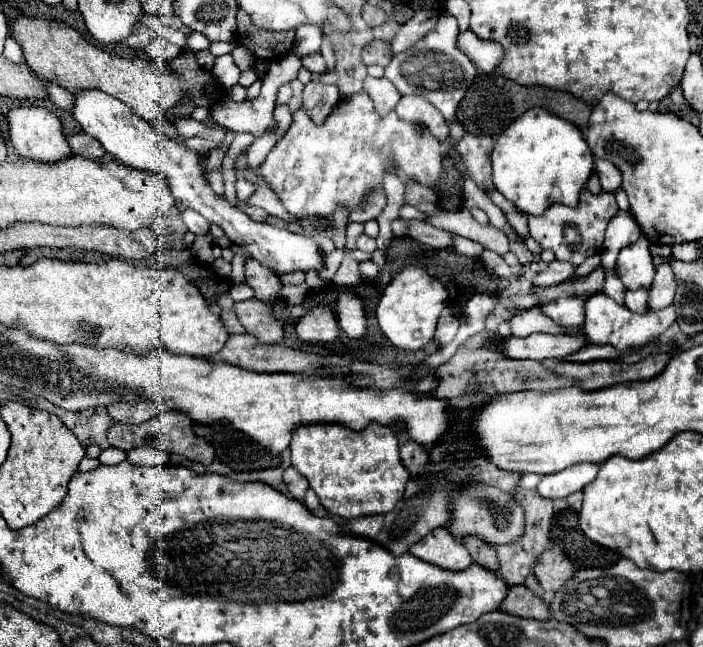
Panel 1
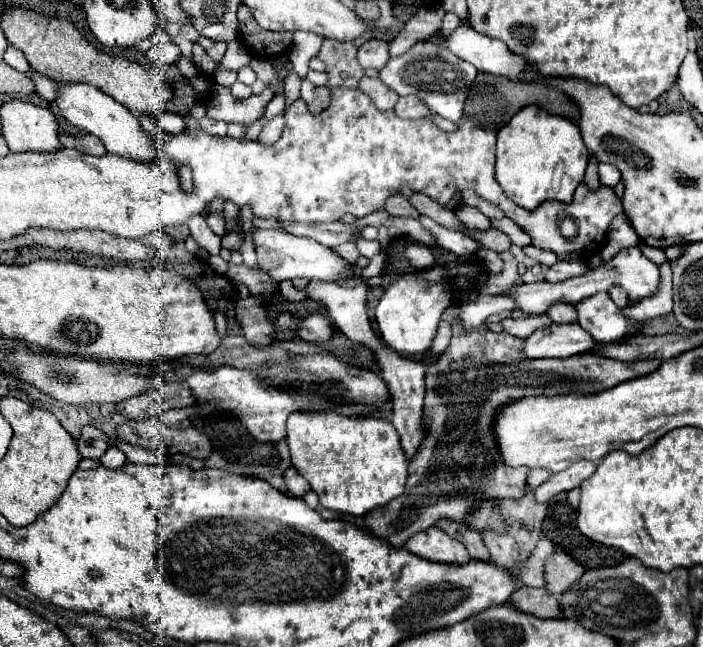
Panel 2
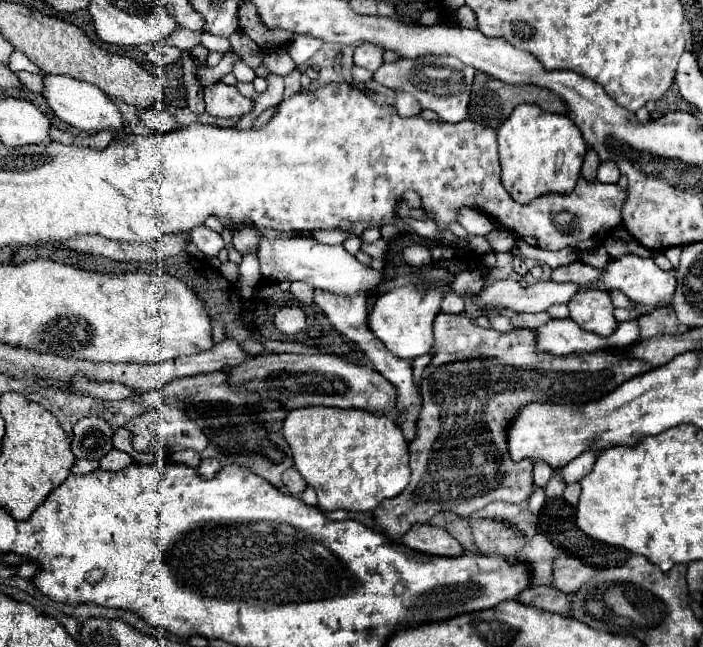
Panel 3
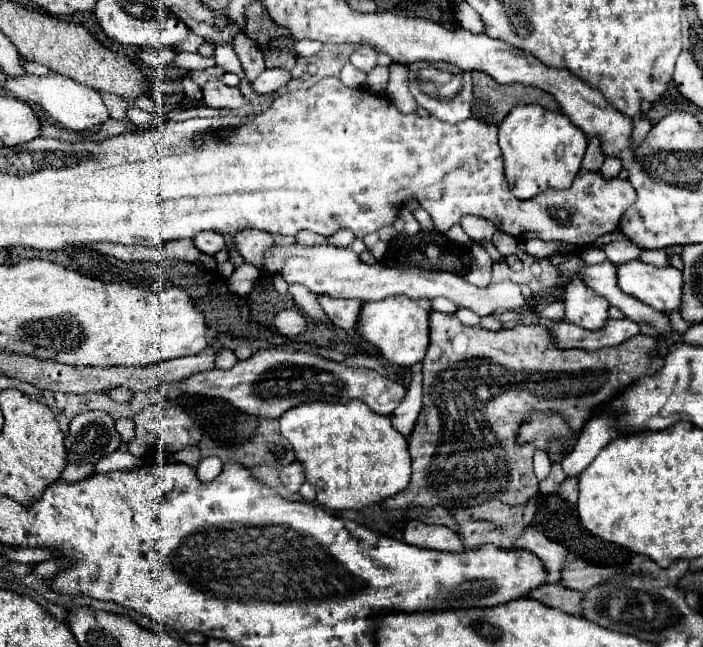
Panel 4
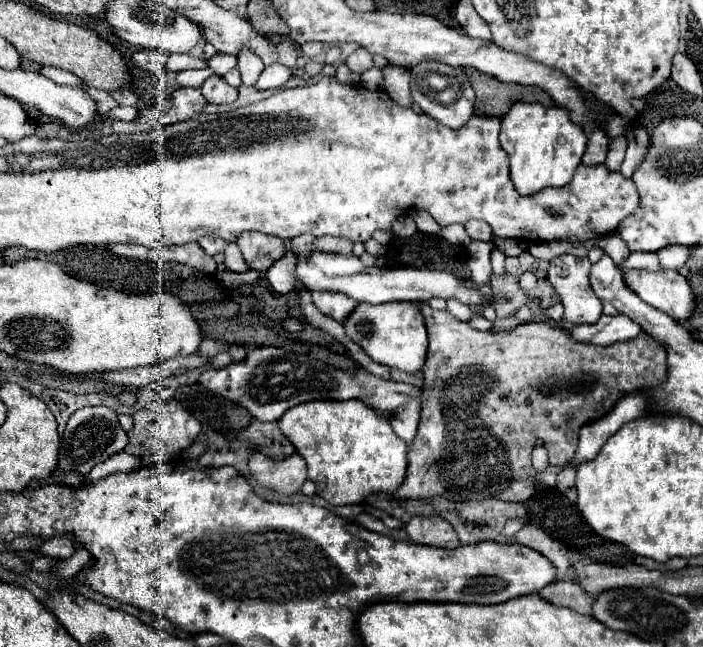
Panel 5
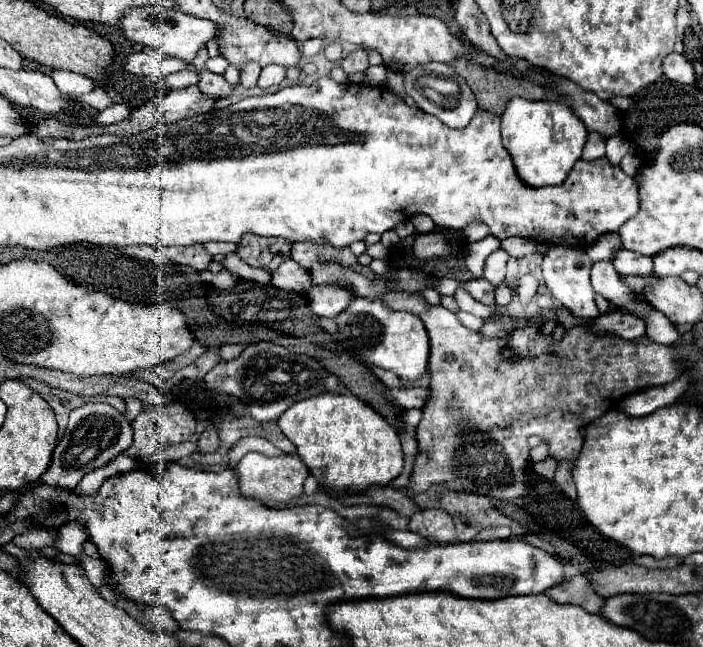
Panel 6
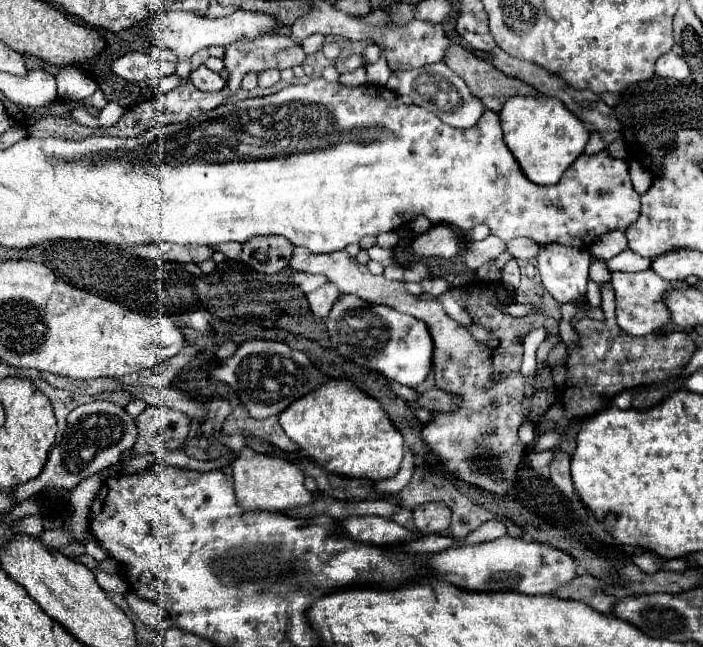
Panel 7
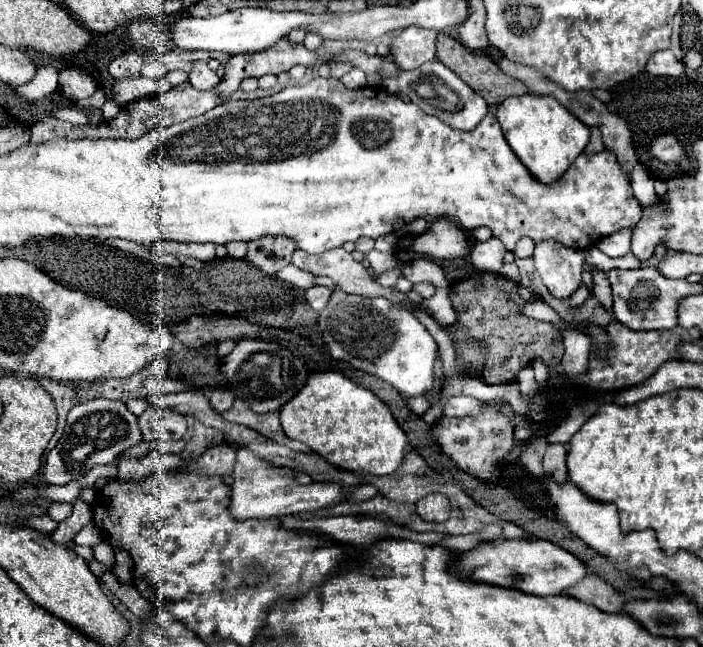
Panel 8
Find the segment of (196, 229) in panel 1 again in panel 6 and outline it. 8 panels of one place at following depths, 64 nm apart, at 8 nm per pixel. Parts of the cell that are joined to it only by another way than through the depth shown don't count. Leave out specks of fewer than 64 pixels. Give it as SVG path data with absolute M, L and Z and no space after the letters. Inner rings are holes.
M206 242L204 250L208 254L212 254L212 256L216 256L216 254L228 254L228 252L236 250L236 244L230 244L230 242Z

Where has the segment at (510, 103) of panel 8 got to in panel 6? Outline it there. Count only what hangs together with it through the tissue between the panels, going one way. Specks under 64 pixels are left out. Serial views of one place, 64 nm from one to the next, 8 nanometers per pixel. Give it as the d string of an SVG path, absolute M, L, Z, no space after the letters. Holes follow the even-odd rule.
M512 98L502 114L502 144L512 156L518 178L532 188L562 184L574 162L580 160L586 138L588 132L580 118L572 114L570 106L558 100L532 102L524 98Z

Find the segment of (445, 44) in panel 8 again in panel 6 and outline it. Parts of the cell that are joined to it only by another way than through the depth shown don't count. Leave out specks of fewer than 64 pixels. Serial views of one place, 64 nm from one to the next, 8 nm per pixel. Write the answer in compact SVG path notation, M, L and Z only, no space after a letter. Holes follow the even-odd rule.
M458 58L452 66L472 88L474 96L478 98L478 108L494 112L498 116L504 114L504 106L508 106L514 96L526 100L546 100L546 90L534 82L512 78L500 74L498 70L486 70L464 58Z

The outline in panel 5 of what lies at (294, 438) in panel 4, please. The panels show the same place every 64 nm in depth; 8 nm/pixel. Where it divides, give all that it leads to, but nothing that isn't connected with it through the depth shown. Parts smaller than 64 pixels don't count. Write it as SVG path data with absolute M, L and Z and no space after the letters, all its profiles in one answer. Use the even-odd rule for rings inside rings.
M360 400L348 402L312 402L300 404L284 412L278 420L282 434L292 442L296 452L308 464L308 480L316 484L316 494L330 502L332 506L352 506L362 504L370 494L392 494L400 488L408 470L408 448L402 438L398 438L390 426L390 422L378 416L370 406Z

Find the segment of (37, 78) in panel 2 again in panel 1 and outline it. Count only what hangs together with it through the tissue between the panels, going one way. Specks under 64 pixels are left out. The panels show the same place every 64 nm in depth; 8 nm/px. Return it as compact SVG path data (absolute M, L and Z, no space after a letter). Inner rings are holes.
M46 82L46 84L48 84L50 100L52 100L58 108L62 108L62 110L72 110L72 106L74 106L74 94L70 94L68 90L64 90L64 88L56 86L56 84L50 84L50 82Z

